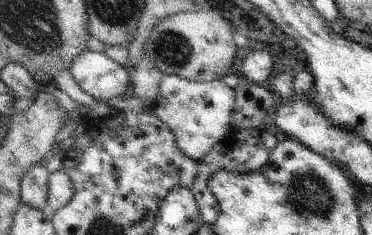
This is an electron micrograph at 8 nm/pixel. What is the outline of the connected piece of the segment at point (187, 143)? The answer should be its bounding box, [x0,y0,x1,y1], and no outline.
[154,74,238,161]

